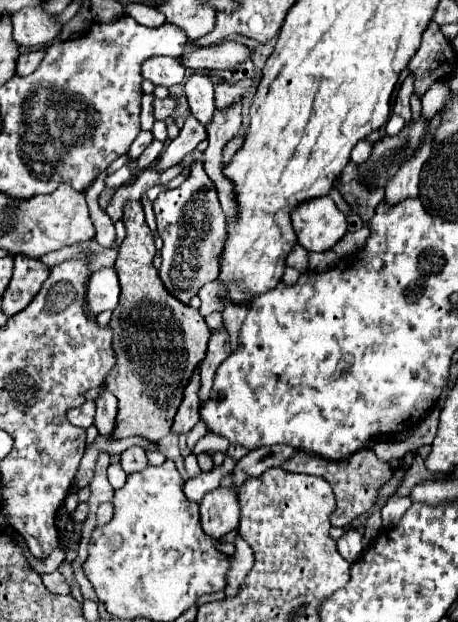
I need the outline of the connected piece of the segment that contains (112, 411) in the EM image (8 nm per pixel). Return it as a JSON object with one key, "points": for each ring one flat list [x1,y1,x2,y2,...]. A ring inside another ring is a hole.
{"points":[[102,391,102,395,96,399,96,417,94,425,98,427,100,435,110,435,116,425,118,415,118,401,110,391]]}

